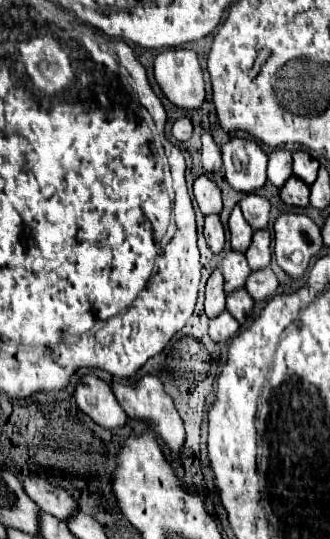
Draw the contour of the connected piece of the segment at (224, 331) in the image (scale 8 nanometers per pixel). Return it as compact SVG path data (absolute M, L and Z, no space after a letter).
M222 312L218 318L210 320L210 338L216 344L226 344L238 332L240 324L228 312Z

